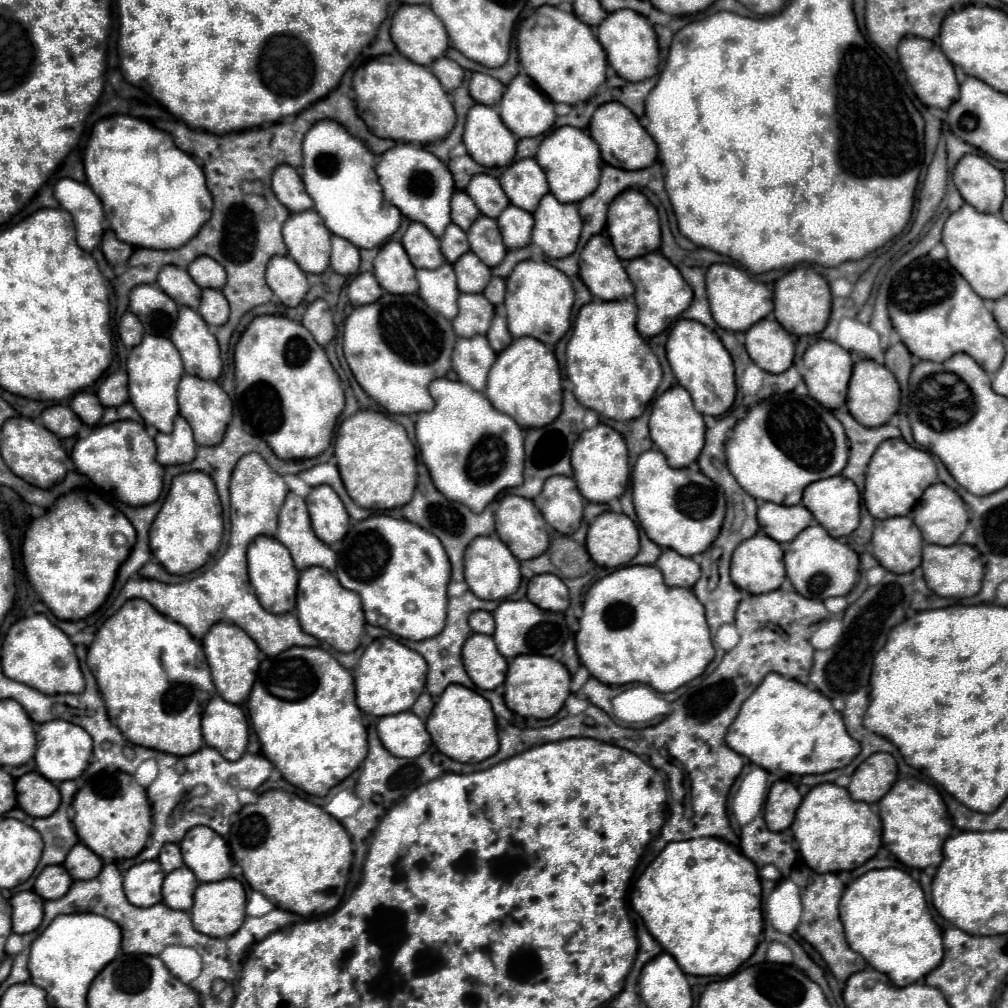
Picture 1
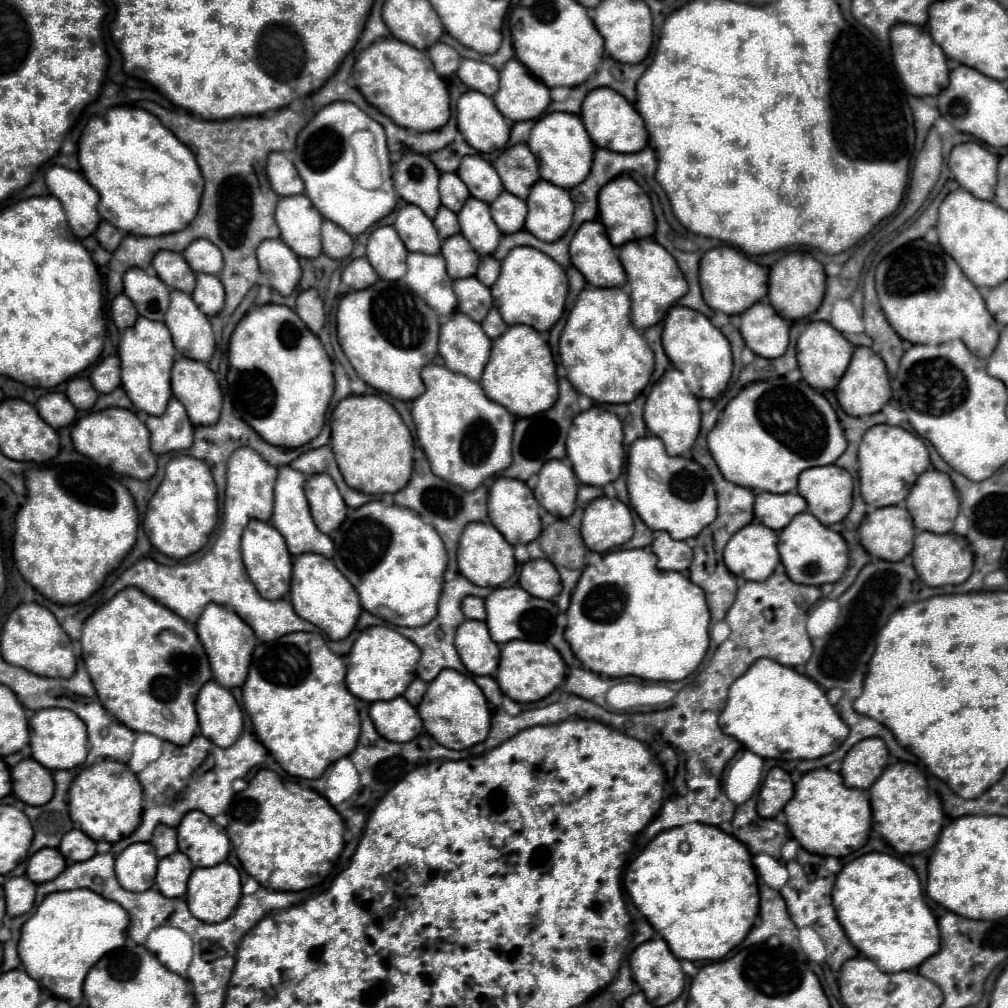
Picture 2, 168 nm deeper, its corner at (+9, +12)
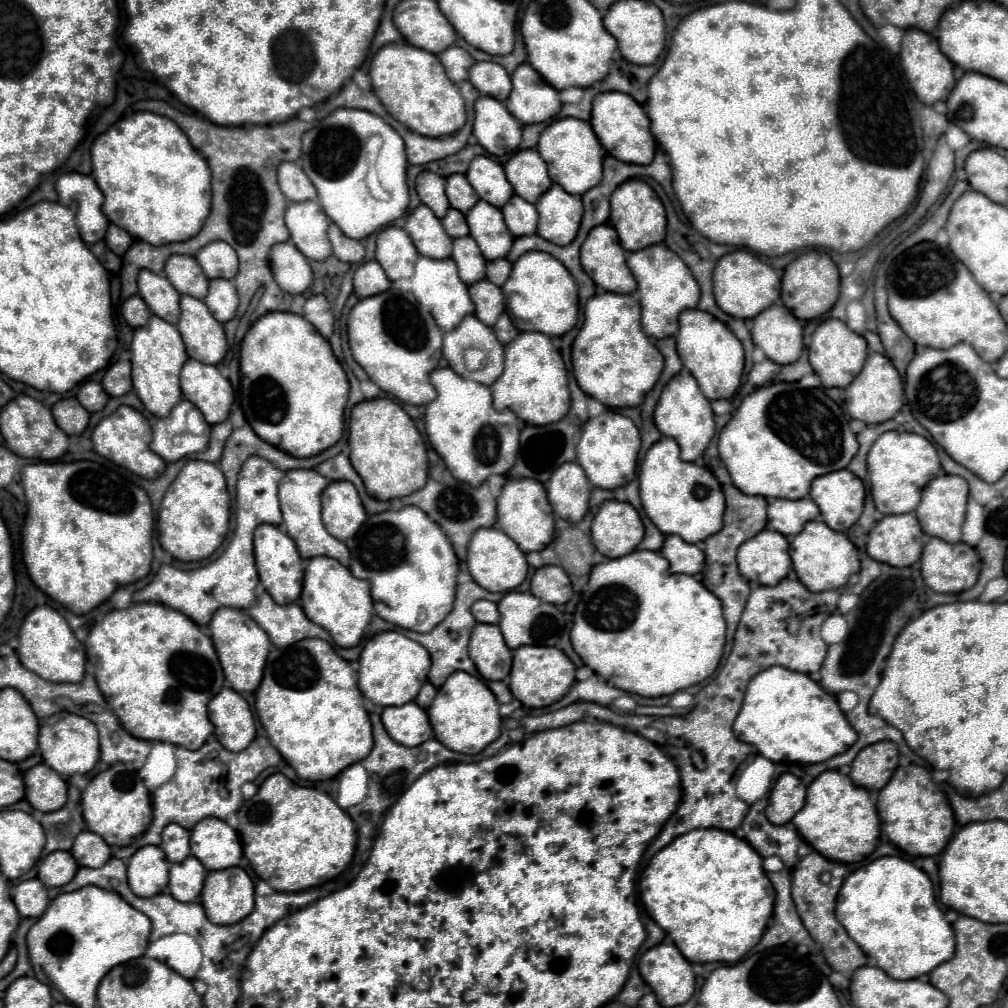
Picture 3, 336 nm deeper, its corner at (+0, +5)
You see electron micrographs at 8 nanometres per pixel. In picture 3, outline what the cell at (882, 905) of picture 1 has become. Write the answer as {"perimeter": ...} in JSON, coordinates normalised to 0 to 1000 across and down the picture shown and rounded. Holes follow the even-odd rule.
{"perimeter":[[[873,850],[849,862],[829,890],[829,912],[851,939],[887,971],[909,971],[948,943],[944,918],[929,898],[923,870],[895,850]]]}

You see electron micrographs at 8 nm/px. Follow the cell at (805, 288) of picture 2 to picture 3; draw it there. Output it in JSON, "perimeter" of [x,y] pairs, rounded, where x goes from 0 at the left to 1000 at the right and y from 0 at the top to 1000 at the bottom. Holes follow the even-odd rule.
{"perimeter":[[[802,249],[794,253],[780,265],[776,275],[776,299],[792,316],[798,316],[798,318],[804,318],[821,311],[831,297],[831,289],[833,289],[831,265],[817,249]]]}

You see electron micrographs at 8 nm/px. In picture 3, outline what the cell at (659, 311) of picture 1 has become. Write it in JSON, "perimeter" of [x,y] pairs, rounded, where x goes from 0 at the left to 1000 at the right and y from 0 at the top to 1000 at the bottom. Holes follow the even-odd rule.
{"perimeter":[[[653,241],[635,249],[627,249],[623,253],[623,265],[627,267],[627,273],[631,275],[633,287],[631,295],[637,303],[637,326],[641,332],[659,336],[673,330],[673,313],[679,307],[687,307],[692,303],[694,297],[694,285],[681,265],[681,261],[665,249],[661,243]]]}

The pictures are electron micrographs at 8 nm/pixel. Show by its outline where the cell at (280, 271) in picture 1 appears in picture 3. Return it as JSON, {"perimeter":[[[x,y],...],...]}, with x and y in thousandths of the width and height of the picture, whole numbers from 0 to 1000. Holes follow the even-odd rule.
{"perimeter":[[[274,241],[266,253],[274,281],[288,293],[302,291],[310,281],[310,267],[300,249],[290,241]]]}

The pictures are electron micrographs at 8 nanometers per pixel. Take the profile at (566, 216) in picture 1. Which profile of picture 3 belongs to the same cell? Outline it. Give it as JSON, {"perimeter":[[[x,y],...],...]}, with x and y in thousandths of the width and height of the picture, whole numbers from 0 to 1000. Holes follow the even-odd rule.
{"perimeter":[[[548,184],[532,201],[536,211],[534,233],[552,241],[563,243],[573,231],[577,219],[577,197],[562,191],[556,184]]]}

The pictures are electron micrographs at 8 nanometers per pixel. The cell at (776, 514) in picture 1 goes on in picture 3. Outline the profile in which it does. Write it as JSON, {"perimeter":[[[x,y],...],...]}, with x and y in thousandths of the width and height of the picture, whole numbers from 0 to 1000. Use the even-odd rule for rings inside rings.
{"perimeter":[[[804,493],[784,497],[784,495],[768,495],[762,503],[762,523],[786,533],[798,525],[802,517],[813,513],[813,505]]]}

